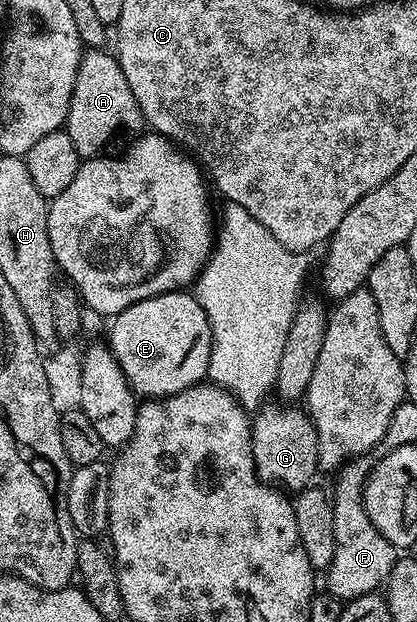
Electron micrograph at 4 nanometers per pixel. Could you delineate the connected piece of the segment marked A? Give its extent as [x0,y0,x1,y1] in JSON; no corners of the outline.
[64,48,144,160]

